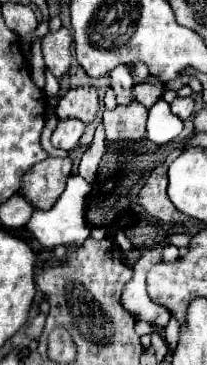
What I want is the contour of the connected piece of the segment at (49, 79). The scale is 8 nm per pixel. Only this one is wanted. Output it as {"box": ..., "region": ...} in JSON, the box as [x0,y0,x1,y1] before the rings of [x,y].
{"box":[45,71,60,98],"region":[[[45,71],[45,95],[48,98],[57,97],[60,91],[59,81],[52,75],[50,71]]]}

